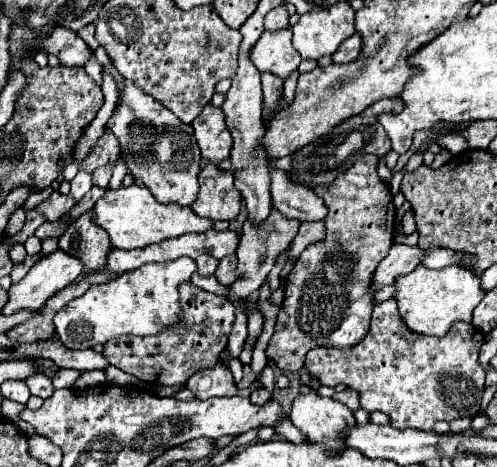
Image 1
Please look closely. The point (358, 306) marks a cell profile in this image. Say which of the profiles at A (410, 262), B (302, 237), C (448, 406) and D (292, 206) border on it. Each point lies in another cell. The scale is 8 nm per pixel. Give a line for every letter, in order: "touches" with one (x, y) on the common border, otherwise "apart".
A: touches (377, 267)
B: touches (315, 241)
C: touches (339, 347)
D: touches (322, 201)

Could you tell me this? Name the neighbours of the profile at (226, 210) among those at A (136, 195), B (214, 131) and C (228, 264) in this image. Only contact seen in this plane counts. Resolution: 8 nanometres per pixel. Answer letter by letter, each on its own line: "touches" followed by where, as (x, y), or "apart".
A: touches (200, 215)
B: touches (210, 163)
C: apart

